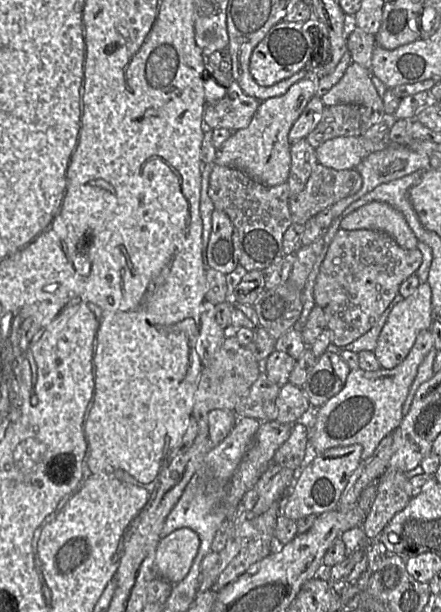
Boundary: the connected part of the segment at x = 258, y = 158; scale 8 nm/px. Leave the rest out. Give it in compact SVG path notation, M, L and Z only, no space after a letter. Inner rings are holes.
M305 77L293 84L284 95L261 102L250 124L232 132L223 143L217 151L215 163L237 168L267 187L287 182L291 165L289 131L310 99L315 96L318 80Z

